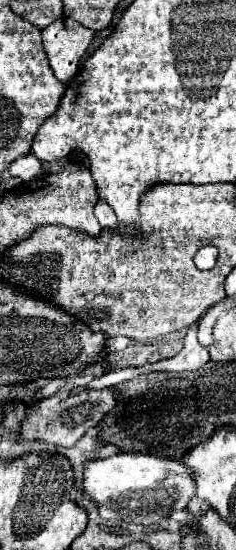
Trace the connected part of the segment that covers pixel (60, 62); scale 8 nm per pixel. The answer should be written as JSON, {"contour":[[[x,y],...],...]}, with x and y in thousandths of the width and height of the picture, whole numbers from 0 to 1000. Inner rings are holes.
{"contour":[[[258,33],[208,44],[182,58],[182,84],[208,102],[216,124],[233,138],[284,153],[335,124],[335,113],[377,87],[403,58],[309,40],[292,33]]]}

